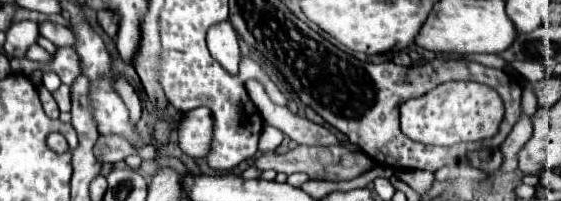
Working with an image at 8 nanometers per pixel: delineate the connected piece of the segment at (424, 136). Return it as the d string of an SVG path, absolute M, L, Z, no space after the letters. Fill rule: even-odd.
M446 82L422 98L404 102L400 106L400 128L414 142L452 146L458 142L478 142L492 138L498 132L502 116L502 98L490 86L478 82Z

